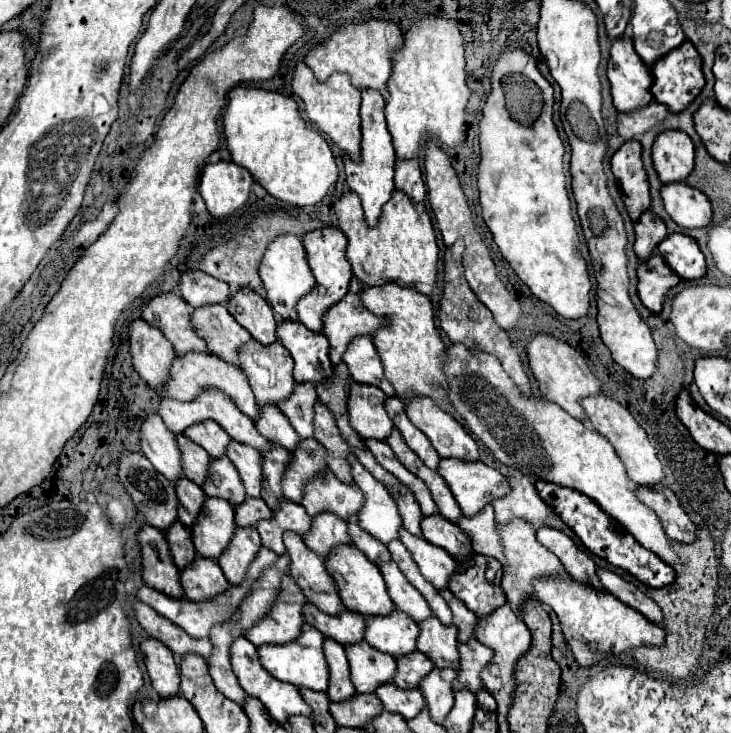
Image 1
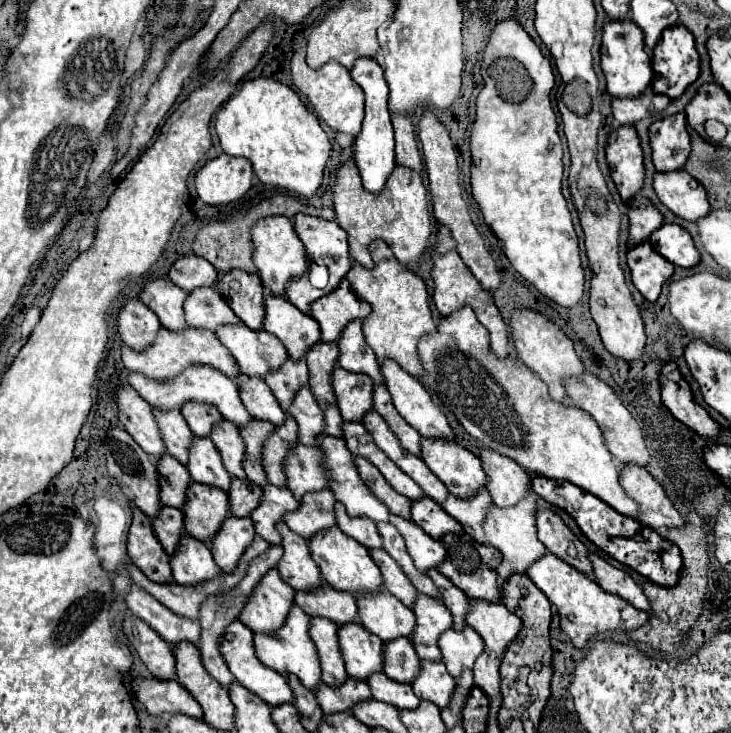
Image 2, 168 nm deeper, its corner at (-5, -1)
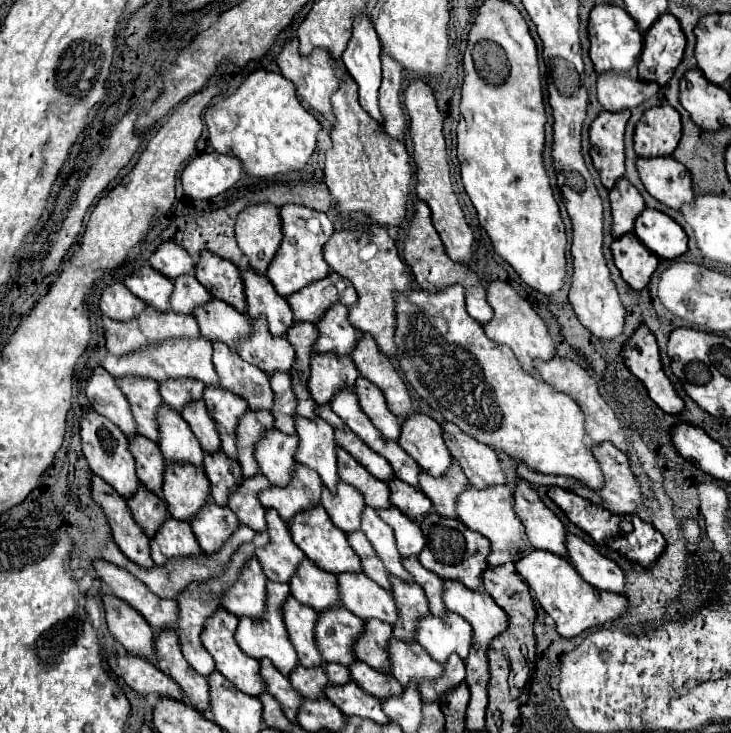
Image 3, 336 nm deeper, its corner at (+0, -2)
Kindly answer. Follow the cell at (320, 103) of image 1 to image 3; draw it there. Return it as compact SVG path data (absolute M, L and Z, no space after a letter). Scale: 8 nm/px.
M291 39L283 45L281 53L277 55L277 65L279 65L283 77L287 77L289 81L295 83L297 97L301 97L309 107L313 107L315 111L319 111L323 115L331 113L331 95L339 87L339 79L335 77L335 71L329 63L327 49L313 49L311 55L303 57L297 53L297 39Z

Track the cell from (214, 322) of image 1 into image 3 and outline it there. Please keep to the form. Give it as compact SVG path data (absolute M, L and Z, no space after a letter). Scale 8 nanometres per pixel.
M179 275L173 279L173 293L169 297L169 305L175 313L191 315L195 305L203 305L211 299L209 291L193 275Z

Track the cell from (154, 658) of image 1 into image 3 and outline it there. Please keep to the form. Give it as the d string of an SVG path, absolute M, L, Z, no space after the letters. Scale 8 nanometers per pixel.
M101 595L105 605L105 619L111 635L131 653L147 657L155 663L155 651L153 651L153 631L143 621L143 615L131 609L125 601L121 601L115 595Z

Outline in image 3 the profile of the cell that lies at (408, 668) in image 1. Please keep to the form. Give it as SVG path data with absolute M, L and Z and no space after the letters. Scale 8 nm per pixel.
M367 619L363 625L363 633L353 645L353 653L359 661L379 669L379 671L391 671L387 645L393 637L391 625L375 619Z

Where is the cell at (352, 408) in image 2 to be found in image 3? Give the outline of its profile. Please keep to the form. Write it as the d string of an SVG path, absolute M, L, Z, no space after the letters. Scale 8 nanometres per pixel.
M311 353L311 375L309 375L309 395L317 405L331 401L333 393L339 389L353 389L359 371L349 357L329 353Z

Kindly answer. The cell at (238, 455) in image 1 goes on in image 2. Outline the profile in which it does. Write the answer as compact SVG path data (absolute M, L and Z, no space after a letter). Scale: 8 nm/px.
M224 420L220 428L212 432L210 438L216 444L216 448L220 448L220 454L224 456L224 466L228 468L228 472L238 480L248 480L242 466L246 458L246 444L244 444L244 438L240 436L240 430L234 424L228 424Z

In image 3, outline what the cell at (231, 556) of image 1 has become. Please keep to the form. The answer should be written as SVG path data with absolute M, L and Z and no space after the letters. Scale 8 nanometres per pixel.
M211 501L203 505L191 519L191 527L199 541L199 547L205 553L213 553L231 537L231 533L239 527L239 521L229 507L215 505Z

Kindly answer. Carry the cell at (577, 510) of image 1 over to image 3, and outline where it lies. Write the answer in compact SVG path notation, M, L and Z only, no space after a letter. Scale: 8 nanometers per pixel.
M553 487L549 491L549 497L569 517L569 521L575 523L579 529L583 529L585 533L589 533L595 543L609 545L611 549L623 553L625 557L629 557L631 561L635 561L639 565L651 565L651 561L655 561L655 557L659 557L659 553L663 553L663 545L665 545L663 535L651 523L639 519L635 513L631 513L631 515L613 515L611 511L603 509L601 505L593 505L591 501L575 495L573 491L561 489L561 487Z

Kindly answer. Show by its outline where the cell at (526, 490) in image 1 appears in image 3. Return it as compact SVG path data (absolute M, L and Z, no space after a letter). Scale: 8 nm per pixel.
M443 421L441 427L443 427L443 441L449 453L459 461L463 473L467 475L473 487L483 489L487 485L505 483L505 475L499 467L499 459L491 447L459 431L459 427L449 421Z

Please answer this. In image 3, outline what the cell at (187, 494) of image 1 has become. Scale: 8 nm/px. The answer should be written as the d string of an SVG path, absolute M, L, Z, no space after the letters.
M133 435L129 437L129 451L135 459L139 481L147 489L157 493L163 487L163 469L165 469L165 459L159 453L157 443L143 435Z

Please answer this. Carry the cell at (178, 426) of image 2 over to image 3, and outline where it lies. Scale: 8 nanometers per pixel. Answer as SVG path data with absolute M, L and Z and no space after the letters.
M117 377L115 383L127 397L131 405L131 413L137 423L137 431L153 441L157 441L157 407L163 403L159 397L159 383L153 379L143 379L143 377Z

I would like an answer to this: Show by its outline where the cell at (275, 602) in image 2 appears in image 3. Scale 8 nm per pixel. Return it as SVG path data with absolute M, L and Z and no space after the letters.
M251 557L243 565L239 579L223 593L221 605L237 617L245 615L245 617L257 619L265 611L265 597L267 597L265 583L267 583L267 577L259 561Z

